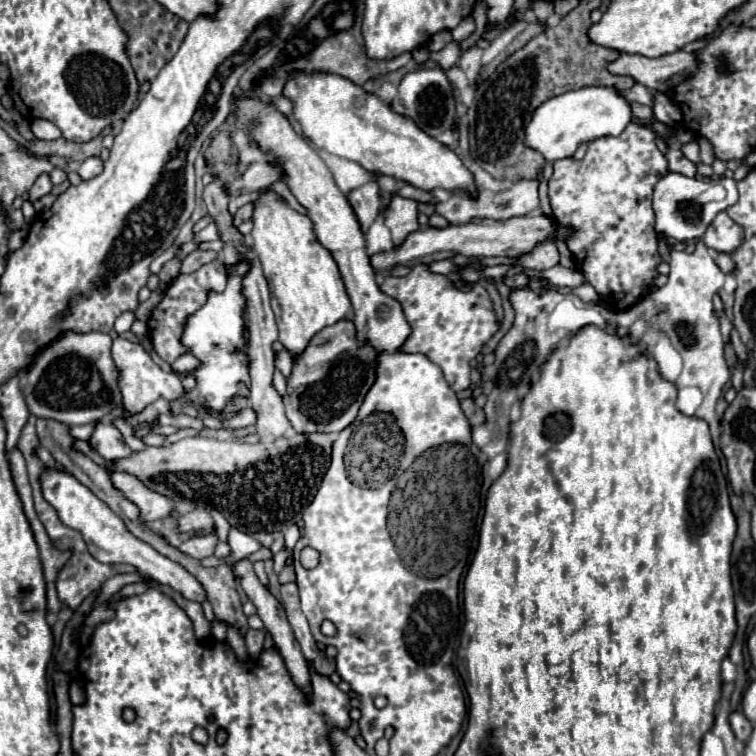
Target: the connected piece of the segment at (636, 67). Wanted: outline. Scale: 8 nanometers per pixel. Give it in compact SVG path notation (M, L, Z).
M673 52L661 58L647 58L639 54L619 54L609 62L607 70L615 76L631 76L637 84L667 92L695 72L695 56L689 52Z

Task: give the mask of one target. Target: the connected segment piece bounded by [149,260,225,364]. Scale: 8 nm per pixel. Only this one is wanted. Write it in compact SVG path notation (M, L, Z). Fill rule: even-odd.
M217 260L201 266L193 274L181 274L181 276L177 276L167 286L163 300L155 306L155 310L153 310L151 318L149 318L149 334L151 334L151 340L155 344L157 354L167 364L173 364L185 352L185 346L179 342L181 330L183 330L183 324L185 324L185 318L189 314L193 314L195 310L199 310L205 304L205 298L207 298L207 292L209 290L215 290L215 292L223 292L225 290L225 268Z

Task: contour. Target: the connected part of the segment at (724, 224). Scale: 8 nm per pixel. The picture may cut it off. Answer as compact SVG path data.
M719 212L713 220L713 224L709 224L703 242L717 250L717 252L733 252L741 242L743 242L743 230L741 226L737 226L727 212Z

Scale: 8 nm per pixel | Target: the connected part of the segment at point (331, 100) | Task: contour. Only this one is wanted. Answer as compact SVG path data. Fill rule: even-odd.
M319 72L295 74L285 84L283 96L295 104L295 118L299 120L305 136L309 136L317 148L357 162L369 172L405 180L421 190L445 188L449 192L467 190L475 194L473 174L453 150L421 132L413 120L397 116L375 94L363 92L363 88L351 80Z

